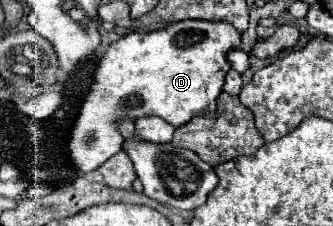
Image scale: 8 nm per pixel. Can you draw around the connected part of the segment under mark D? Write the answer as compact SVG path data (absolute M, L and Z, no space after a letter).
M174 22L162 30L154 32L130 32L118 42L110 44L106 54L100 58L100 64L94 74L94 84L80 104L80 112L66 136L66 152L72 168L84 176L94 172L106 160L120 152L122 142L116 142L116 118L142 118L142 116L160 116L170 120L174 128L184 126L198 114L214 112L216 98L222 92L224 76L230 70L226 52L240 46L240 32L228 22Z

